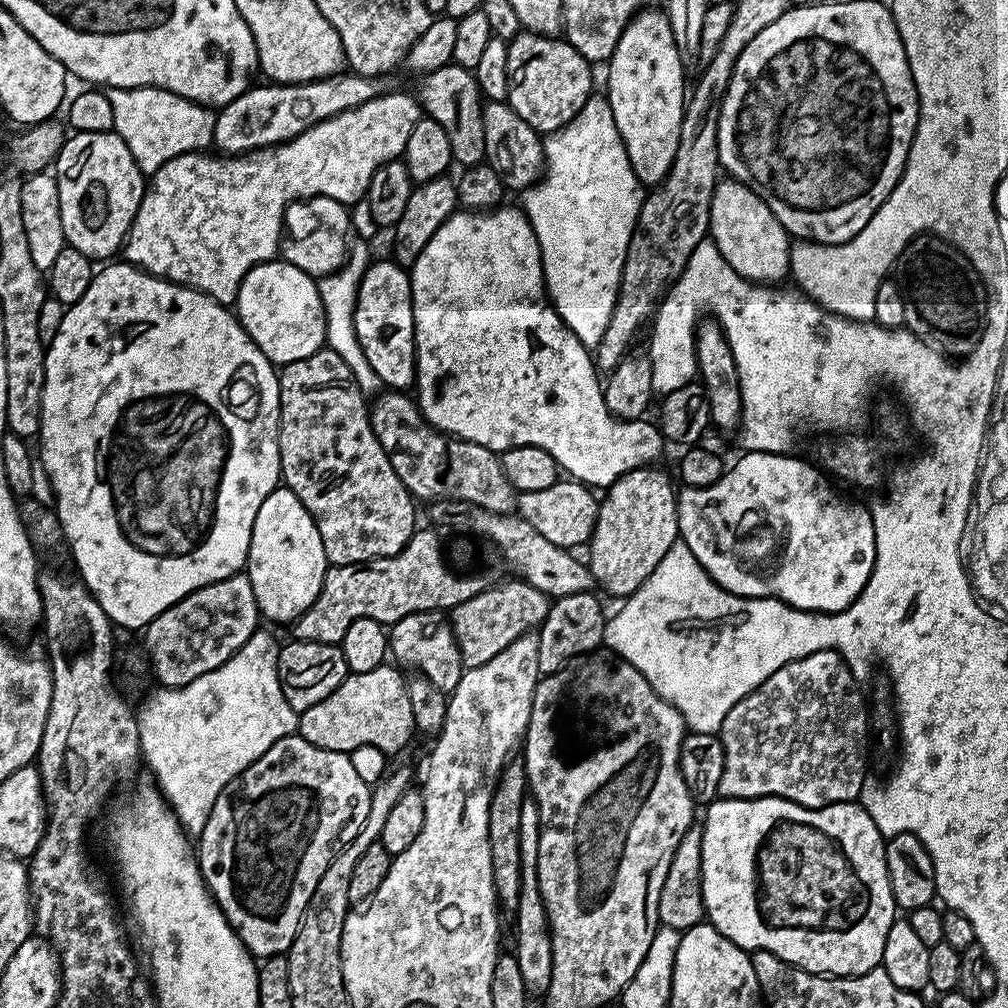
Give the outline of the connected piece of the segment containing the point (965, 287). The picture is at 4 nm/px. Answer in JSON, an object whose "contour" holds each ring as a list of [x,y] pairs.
{"contour":[[[935,234],[915,236],[896,259],[894,279],[900,287],[902,306],[906,306],[908,331],[922,338],[932,348],[938,348],[941,352],[951,354],[956,358],[963,358],[976,349],[980,335],[984,333],[988,293],[984,290],[979,271],[954,245]]]}

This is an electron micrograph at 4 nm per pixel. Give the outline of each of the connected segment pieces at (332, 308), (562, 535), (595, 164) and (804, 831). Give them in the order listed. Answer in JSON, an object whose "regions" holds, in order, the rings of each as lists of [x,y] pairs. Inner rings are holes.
{"regions":[[[[353,239],[348,245],[348,255],[344,258],[344,265],[337,272],[331,272],[328,276],[319,277],[318,285],[322,300],[322,310],[325,311],[325,338],[327,347],[334,350],[334,354],[338,354],[338,358],[342,358],[342,362],[346,362],[346,366],[350,366],[350,374],[354,374],[354,382],[358,382],[358,386],[365,394],[376,394],[381,391],[382,385],[378,374],[374,374],[374,370],[370,366],[366,354],[362,350],[362,346],[358,342],[358,334],[354,330],[354,310],[356,309],[356,298],[360,289],[360,282],[364,277],[370,263],[368,257],[368,244],[364,240]]],[[[560,478],[554,486],[546,486],[546,490],[530,490],[519,493],[516,497],[515,511],[542,538],[554,542],[554,546],[562,546],[569,550],[576,550],[576,547],[587,545],[592,538],[592,531],[598,518],[598,496],[593,489],[579,480],[571,478]]],[[[593,94],[578,110],[578,114],[558,132],[545,135],[544,170],[542,178],[522,193],[522,207],[528,215],[530,226],[538,238],[544,271],[544,288],[548,299],[566,327],[574,332],[578,342],[594,350],[610,326],[610,314],[614,310],[616,293],[620,291],[620,279],[630,246],[630,238],[636,229],[638,214],[644,205],[645,185],[634,174],[626,146],[618,134],[614,114],[603,95]]],[[[763,796],[757,800],[726,800],[717,798],[707,805],[702,823],[702,902],[707,923],[712,924],[730,942],[745,952],[769,952],[778,959],[822,976],[861,976],[881,967],[886,950],[886,934],[898,918],[894,894],[890,890],[890,878],[886,870],[886,837],[874,826],[874,818],[859,803],[827,804],[824,808],[807,808],[777,796]]]]}

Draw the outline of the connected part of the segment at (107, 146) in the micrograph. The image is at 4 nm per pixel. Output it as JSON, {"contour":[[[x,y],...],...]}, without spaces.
{"contour":[[[115,130],[111,132],[77,132],[65,139],[54,161],[54,175],[58,182],[58,202],[62,210],[62,230],[67,247],[86,254],[93,262],[108,262],[121,251],[128,231],[140,209],[146,187],[145,173],[134,162],[126,142]]]}

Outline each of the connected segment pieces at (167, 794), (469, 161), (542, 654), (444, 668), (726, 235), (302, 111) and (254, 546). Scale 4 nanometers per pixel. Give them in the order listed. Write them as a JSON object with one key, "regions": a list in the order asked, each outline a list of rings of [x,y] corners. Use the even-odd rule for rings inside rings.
{"regions":[[[[257,630],[241,646],[240,651],[236,652],[226,662],[222,662],[222,666],[210,670],[210,674],[202,674],[202,678],[194,678],[194,682],[187,688],[157,687],[157,692],[150,693],[145,698],[144,704],[136,712],[143,763],[146,768],[148,764],[149,770],[152,771],[153,778],[151,777],[151,779],[154,781],[155,787],[160,789],[161,796],[168,801],[168,806],[172,809],[173,815],[176,816],[180,827],[188,833],[189,837],[199,837],[200,832],[206,826],[206,820],[210,818],[210,810],[214,810],[214,802],[218,802],[218,794],[222,794],[222,790],[229,782],[238,778],[238,774],[242,774],[242,770],[246,770],[246,766],[250,766],[258,758],[262,758],[262,754],[266,754],[266,750],[270,750],[270,746],[274,746],[274,742],[278,742],[283,736],[293,735],[297,731],[298,714],[290,706],[290,702],[286,702],[286,698],[282,694],[282,686],[278,682],[279,653],[280,644],[278,640],[275,640],[270,633],[264,632],[264,630]]],[[[451,63],[423,77],[418,91],[420,107],[427,119],[438,122],[450,138],[452,158],[457,165],[473,168],[484,160],[484,135],[482,134],[482,93],[476,87],[476,77],[469,69]]],[[[595,591],[566,594],[555,597],[549,603],[546,618],[535,633],[538,638],[538,670],[541,676],[554,674],[571,660],[595,652],[603,645],[606,611],[596,595]]],[[[443,611],[406,614],[406,618],[402,618],[397,624],[387,629],[387,640],[387,651],[397,665],[405,669],[412,668],[408,670],[425,676],[430,682],[434,682],[434,686],[438,686],[438,690],[446,694],[454,691],[462,674],[466,671],[464,664],[460,661],[460,651],[452,633],[452,625]]],[[[724,178],[717,183],[710,202],[710,238],[718,246],[722,258],[734,266],[742,278],[767,286],[775,285],[789,275],[790,237],[787,230],[774,218],[770,206],[753,188],[742,182]]],[[[355,74],[327,76],[325,80],[311,80],[309,84],[263,83],[257,83],[255,86],[247,88],[241,96],[223,105],[216,112],[212,142],[221,153],[243,154],[255,152],[261,148],[274,148],[278,144],[287,144],[289,140],[302,134],[310,126],[323,120],[329,120],[331,116],[336,116],[339,112],[349,112],[351,108],[362,106],[362,102],[370,102],[378,94],[377,81],[373,77]]],[[[278,486],[266,502],[258,506],[250,534],[246,575],[250,578],[250,586],[254,586],[254,598],[261,617],[276,624],[291,625],[314,606],[314,598],[318,598],[322,590],[329,567],[316,520],[306,506],[302,506],[298,494]]]]}

